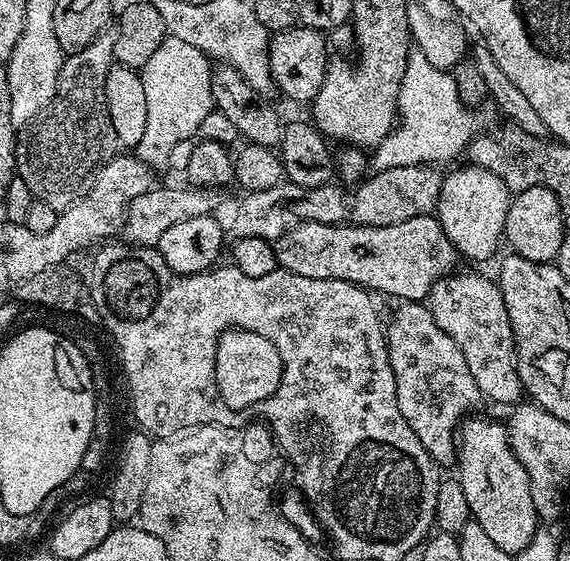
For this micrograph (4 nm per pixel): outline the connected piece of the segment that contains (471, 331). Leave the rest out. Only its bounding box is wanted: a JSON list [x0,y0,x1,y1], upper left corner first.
[427,271,523,407]

